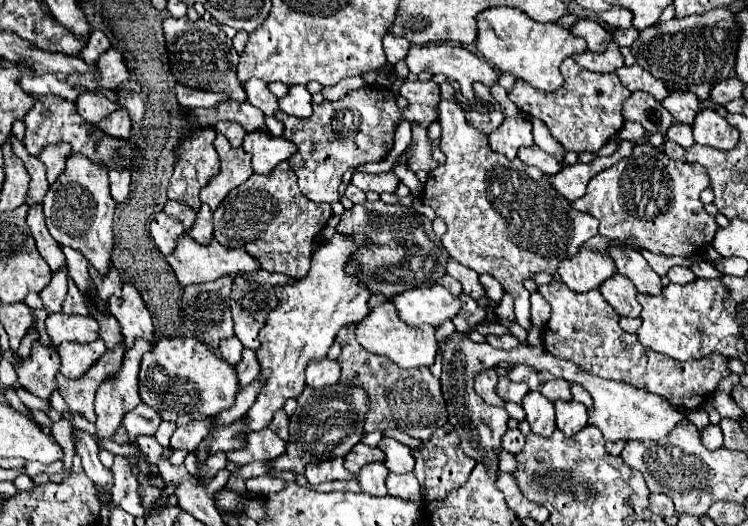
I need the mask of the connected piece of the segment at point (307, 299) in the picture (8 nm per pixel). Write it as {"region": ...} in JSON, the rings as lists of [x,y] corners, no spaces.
{"region":[[[336,233],[330,241],[322,241],[320,247],[312,253],[312,265],[306,277],[298,279],[294,285],[286,285],[280,289],[278,305],[266,317],[266,323],[260,331],[260,347],[256,349],[256,357],[260,363],[260,377],[268,379],[268,383],[260,389],[254,405],[242,417],[246,423],[244,433],[266,429],[278,409],[284,407],[284,401],[296,397],[304,389],[304,369],[314,359],[324,359],[328,349],[332,347],[336,333],[344,325],[360,323],[368,315],[368,299],[370,291],[356,283],[354,277],[344,273],[344,265],[348,257],[364,245],[366,239],[346,237]]]}

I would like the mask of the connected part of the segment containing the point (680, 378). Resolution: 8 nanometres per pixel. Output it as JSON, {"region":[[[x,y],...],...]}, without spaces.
{"region":[[[552,281],[538,287],[538,293],[552,307],[550,321],[546,323],[542,333],[546,351],[552,353],[556,359],[566,359],[580,365],[590,375],[634,385],[638,389],[660,395],[674,407],[684,407],[686,411],[702,407],[708,395],[718,389],[720,381],[732,375],[728,369],[728,359],[724,355],[706,355],[698,361],[692,359],[686,363],[678,363],[668,355],[656,353],[654,349],[642,345],[638,335],[626,333],[618,325],[616,311],[602,299],[596,289],[574,293],[564,283]]]}

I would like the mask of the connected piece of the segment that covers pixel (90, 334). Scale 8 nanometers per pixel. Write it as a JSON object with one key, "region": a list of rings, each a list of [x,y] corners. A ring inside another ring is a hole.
{"region":[[[54,313],[54,315],[48,315],[46,319],[46,331],[56,347],[64,341],[90,343],[98,339],[98,329],[100,325],[92,315],[80,317],[80,315]]]}

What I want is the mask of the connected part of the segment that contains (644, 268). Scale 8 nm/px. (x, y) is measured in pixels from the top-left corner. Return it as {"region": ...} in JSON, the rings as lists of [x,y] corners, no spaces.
{"region":[[[610,249],[608,255],[612,257],[618,273],[626,275],[638,293],[644,295],[658,295],[662,289],[662,281],[658,273],[648,265],[648,261],[638,251],[628,249]]]}

